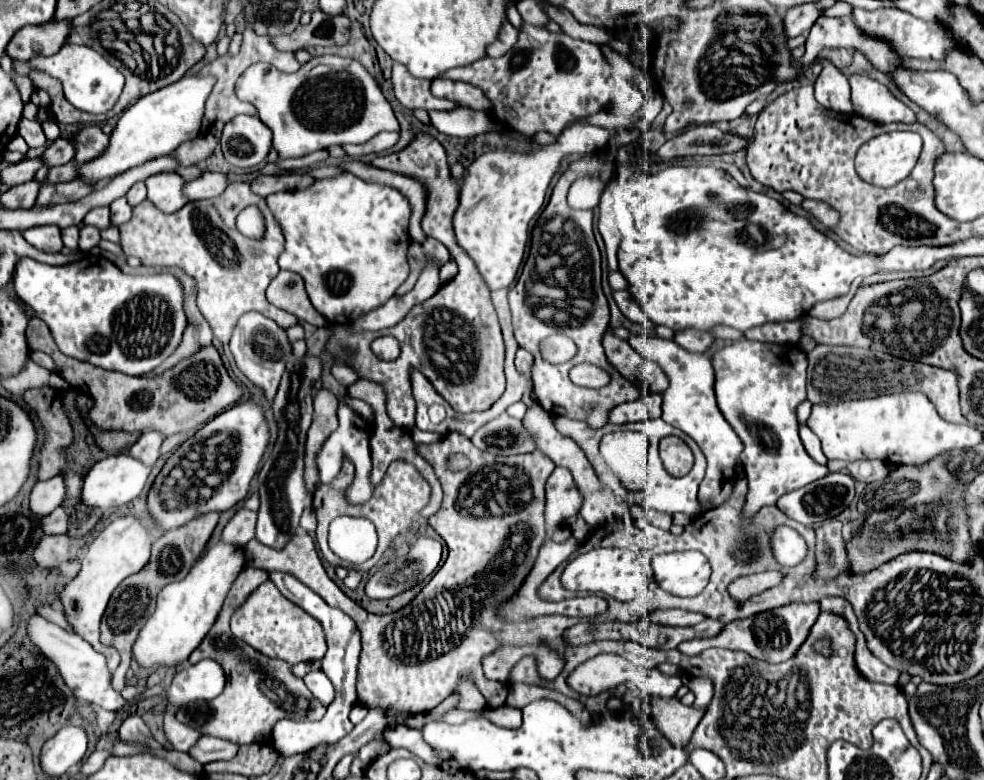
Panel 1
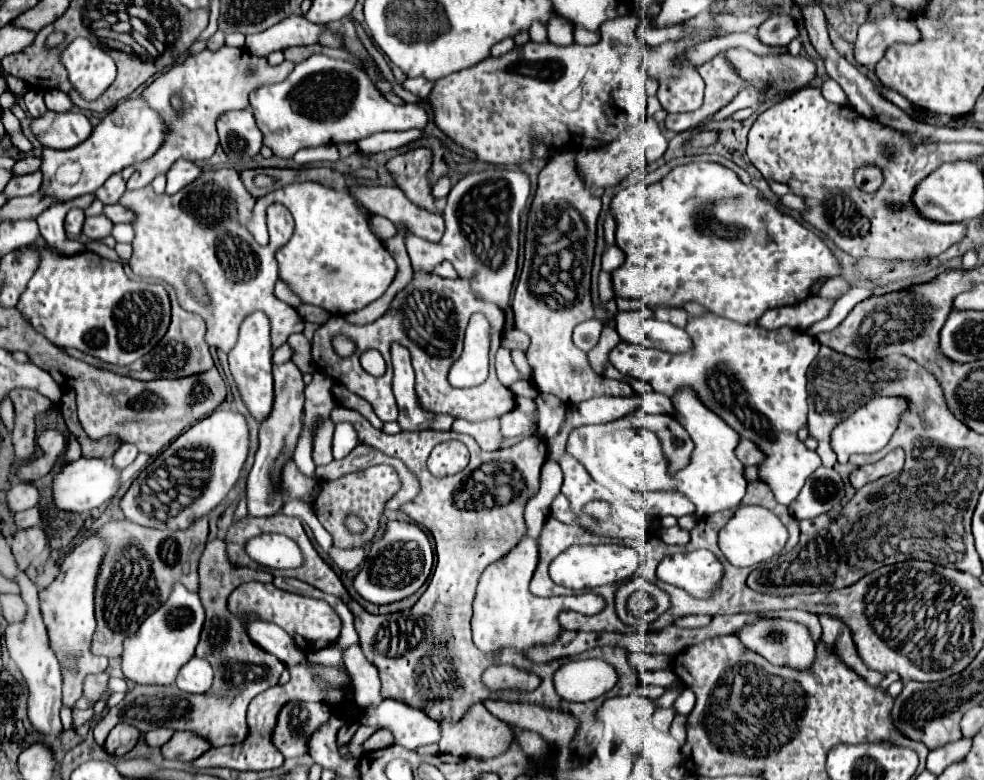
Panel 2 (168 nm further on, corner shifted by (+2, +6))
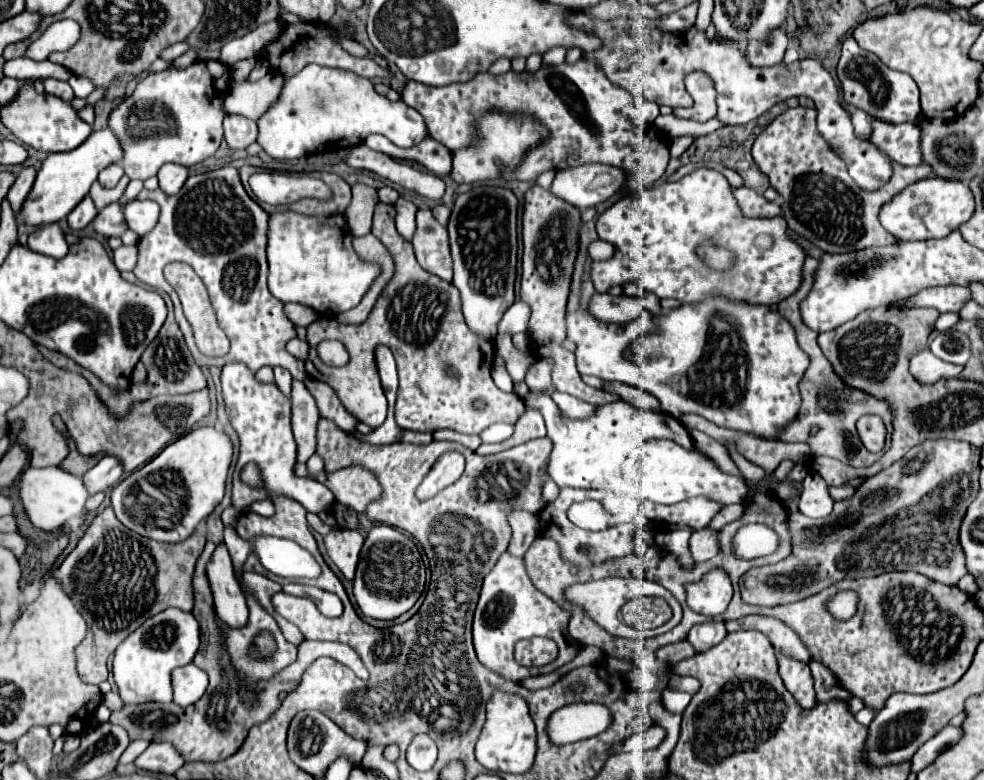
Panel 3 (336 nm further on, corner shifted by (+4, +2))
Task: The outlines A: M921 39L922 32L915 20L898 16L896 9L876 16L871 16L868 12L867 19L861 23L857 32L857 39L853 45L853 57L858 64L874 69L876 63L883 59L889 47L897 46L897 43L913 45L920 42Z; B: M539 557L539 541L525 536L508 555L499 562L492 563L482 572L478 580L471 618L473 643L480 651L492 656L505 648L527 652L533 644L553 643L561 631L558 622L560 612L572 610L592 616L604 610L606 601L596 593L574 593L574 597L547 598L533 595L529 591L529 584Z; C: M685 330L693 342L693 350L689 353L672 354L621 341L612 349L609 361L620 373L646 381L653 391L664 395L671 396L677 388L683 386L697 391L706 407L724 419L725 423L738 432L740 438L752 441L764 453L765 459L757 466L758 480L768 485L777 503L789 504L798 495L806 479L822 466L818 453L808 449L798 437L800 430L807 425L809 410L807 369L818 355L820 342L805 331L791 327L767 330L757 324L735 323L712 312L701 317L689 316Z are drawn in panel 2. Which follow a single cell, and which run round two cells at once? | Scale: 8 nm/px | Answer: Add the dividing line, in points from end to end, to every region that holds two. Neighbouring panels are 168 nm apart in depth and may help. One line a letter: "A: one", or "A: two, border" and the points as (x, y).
A: one
B: one
C: one

